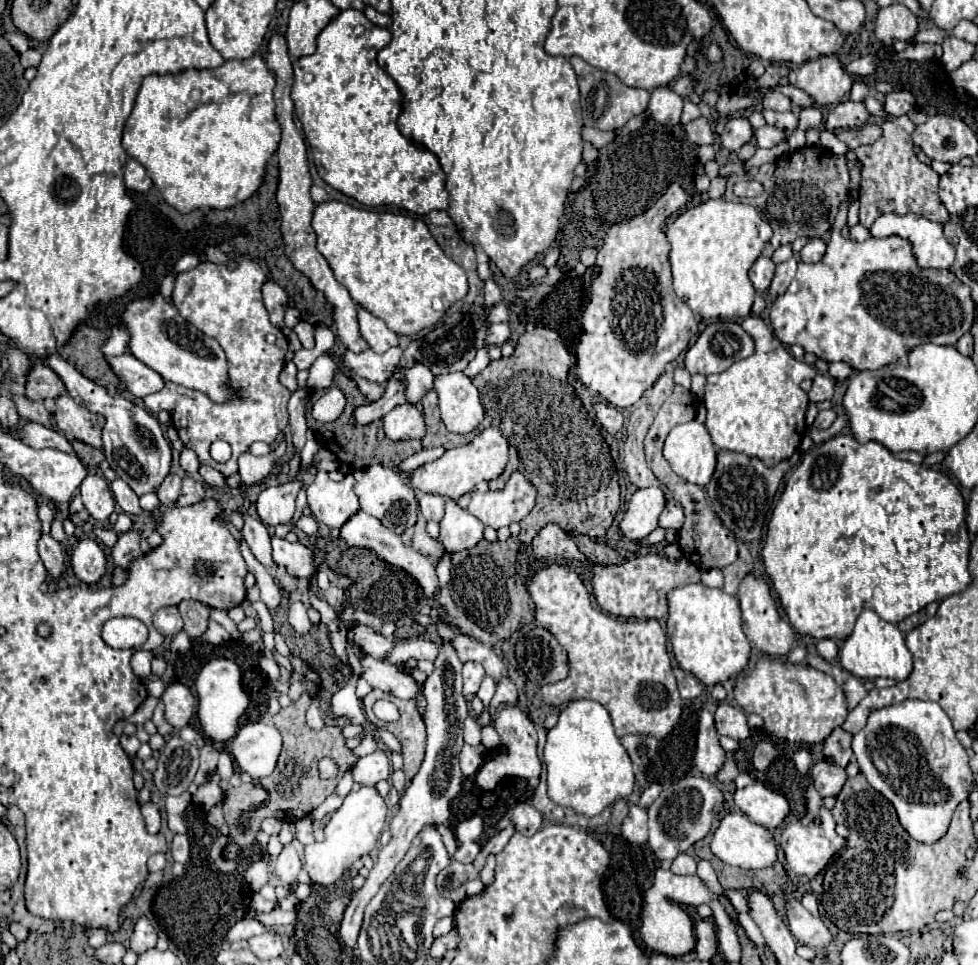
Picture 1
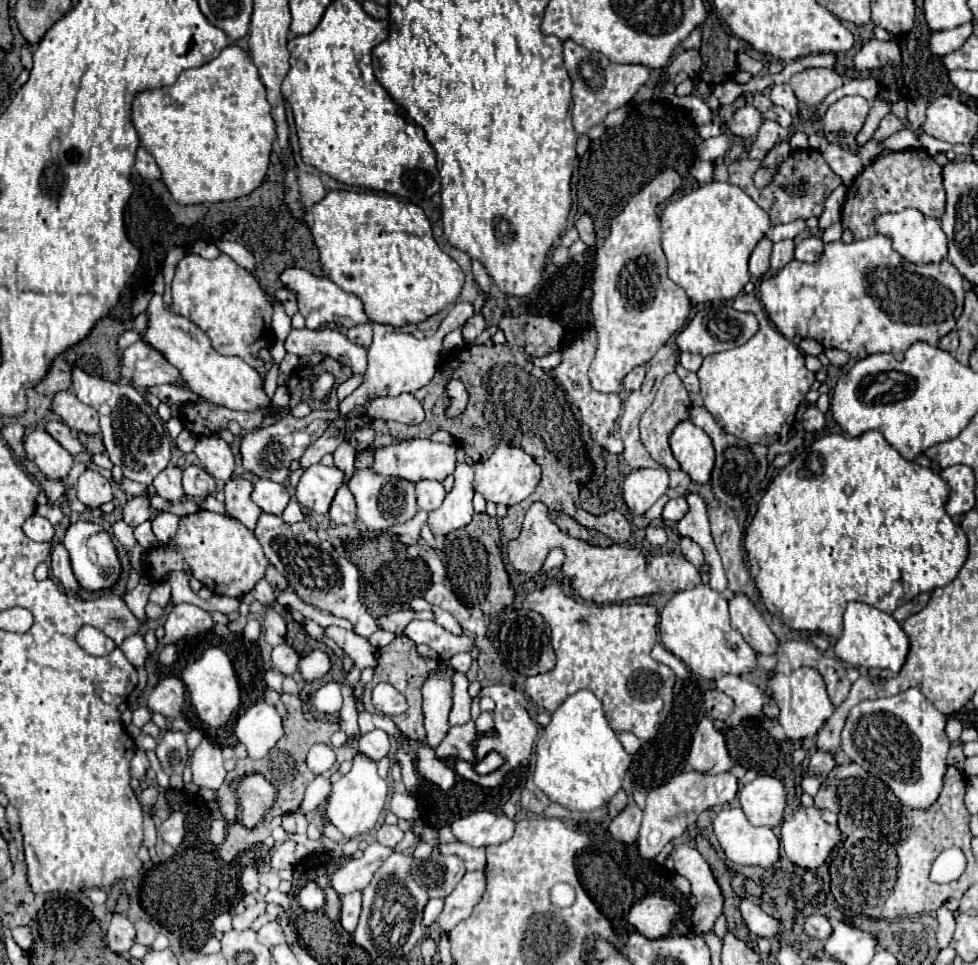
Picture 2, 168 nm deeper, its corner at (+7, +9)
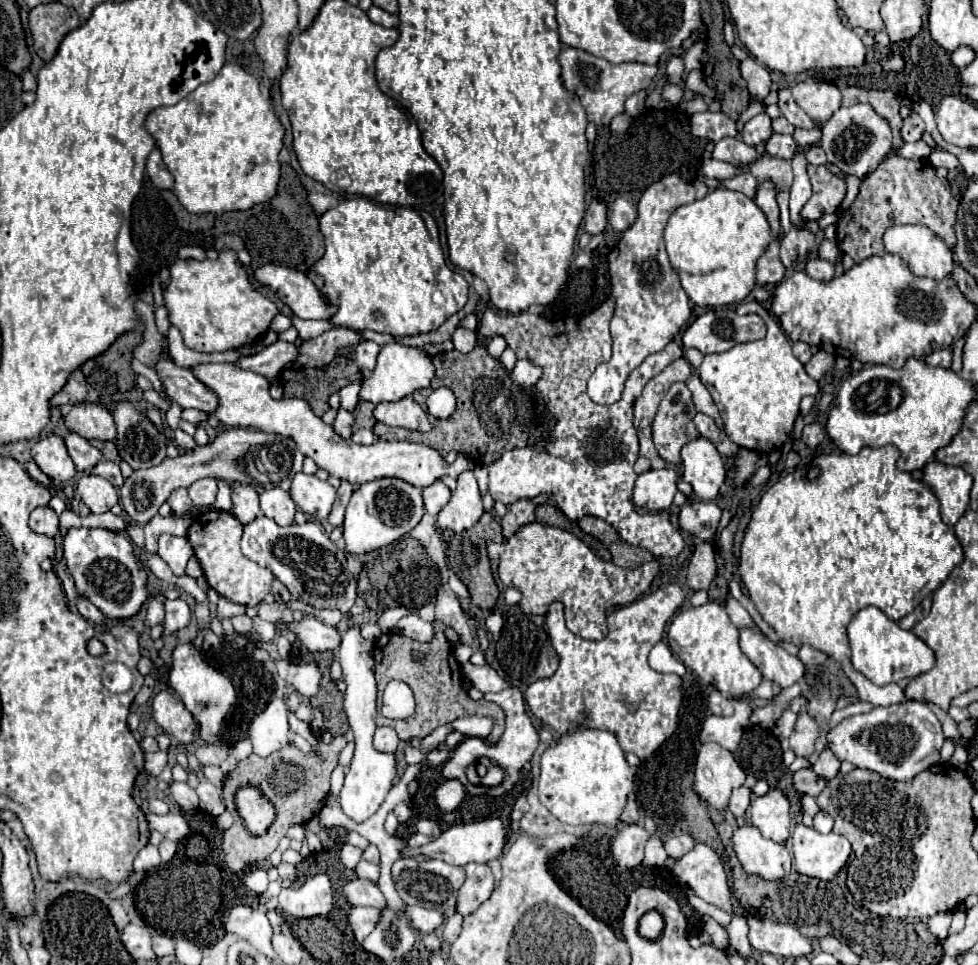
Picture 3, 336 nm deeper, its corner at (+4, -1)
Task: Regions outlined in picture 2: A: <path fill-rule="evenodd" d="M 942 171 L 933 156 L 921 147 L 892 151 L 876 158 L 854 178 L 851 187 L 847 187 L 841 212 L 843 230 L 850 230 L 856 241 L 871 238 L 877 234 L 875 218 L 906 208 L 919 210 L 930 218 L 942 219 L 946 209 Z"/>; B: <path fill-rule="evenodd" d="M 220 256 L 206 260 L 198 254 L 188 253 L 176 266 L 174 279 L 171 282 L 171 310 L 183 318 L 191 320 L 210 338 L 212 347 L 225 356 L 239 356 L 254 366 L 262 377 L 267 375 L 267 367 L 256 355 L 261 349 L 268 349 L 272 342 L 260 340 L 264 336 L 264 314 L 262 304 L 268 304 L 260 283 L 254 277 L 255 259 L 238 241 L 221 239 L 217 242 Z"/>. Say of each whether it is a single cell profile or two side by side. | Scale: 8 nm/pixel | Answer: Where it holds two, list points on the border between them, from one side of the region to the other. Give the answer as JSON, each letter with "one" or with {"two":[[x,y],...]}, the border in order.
{"A":"one","B":{"two":[[220,253],[227,253],[239,265],[252,271]]}}

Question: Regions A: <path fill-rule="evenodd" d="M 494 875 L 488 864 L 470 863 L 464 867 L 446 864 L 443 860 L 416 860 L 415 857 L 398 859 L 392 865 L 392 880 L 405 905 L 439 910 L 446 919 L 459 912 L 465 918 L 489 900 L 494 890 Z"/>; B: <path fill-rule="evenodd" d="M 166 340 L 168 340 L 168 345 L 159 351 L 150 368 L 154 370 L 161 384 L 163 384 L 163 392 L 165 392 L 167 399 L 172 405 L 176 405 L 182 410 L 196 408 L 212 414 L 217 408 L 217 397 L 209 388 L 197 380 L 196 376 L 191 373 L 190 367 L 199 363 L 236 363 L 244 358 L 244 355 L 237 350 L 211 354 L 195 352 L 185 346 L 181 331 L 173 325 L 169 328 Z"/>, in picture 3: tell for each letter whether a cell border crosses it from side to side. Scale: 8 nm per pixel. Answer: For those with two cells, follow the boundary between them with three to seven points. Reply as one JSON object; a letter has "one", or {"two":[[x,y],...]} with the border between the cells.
{"A":{"two":[[464,867],[465,879],[457,893],[455,901],[456,911]]},"B":{"two":[[167,346],[172,359],[182,367],[189,369]]}}

